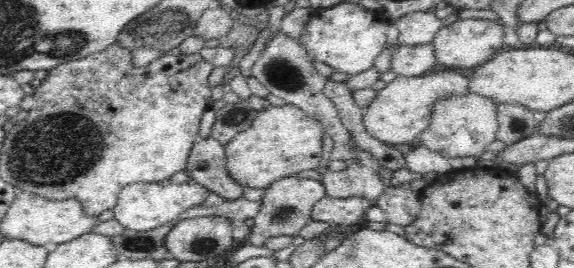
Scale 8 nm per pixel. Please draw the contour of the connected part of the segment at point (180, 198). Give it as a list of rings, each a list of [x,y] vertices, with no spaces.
[[[194,180],[189,183],[131,183],[118,196],[117,205],[113,208],[114,219],[133,231],[157,229],[165,223],[175,221],[187,209],[201,205],[209,196],[210,190]]]

